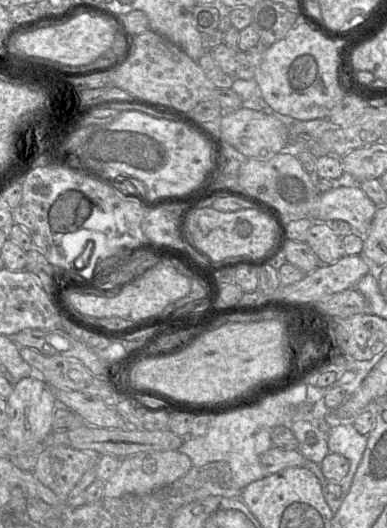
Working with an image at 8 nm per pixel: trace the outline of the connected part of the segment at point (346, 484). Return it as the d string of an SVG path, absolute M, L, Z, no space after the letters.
M352 424L331 426L328 436L329 452L343 455L349 461L349 470L339 483L342 489L340 497L346 497L353 477L367 446L367 435L360 434Z

